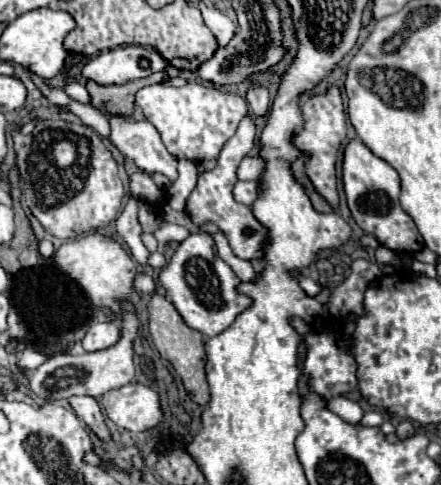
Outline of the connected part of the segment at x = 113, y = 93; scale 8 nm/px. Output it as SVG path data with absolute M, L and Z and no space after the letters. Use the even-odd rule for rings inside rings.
M166 66L162 72L154 72L152 76L146 76L142 80L132 80L130 84L120 84L120 86L100 86L94 84L92 80L86 84L90 98L92 98L92 106L100 112L112 112L112 114L124 114L124 116L132 116L134 112L134 94L148 86L148 84L158 84L164 76L182 76L186 80L194 80L196 72L190 70L178 70L174 66Z

